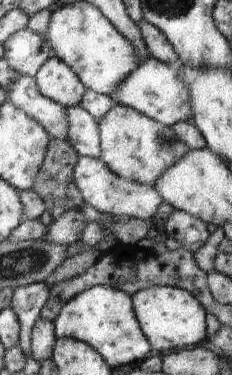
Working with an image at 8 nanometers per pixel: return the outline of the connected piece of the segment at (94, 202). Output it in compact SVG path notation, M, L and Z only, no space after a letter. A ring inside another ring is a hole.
M80 156L73 171L73 181L84 202L102 213L113 216L138 217L148 221L156 215L164 202L162 194L155 187L121 178L101 158Z

